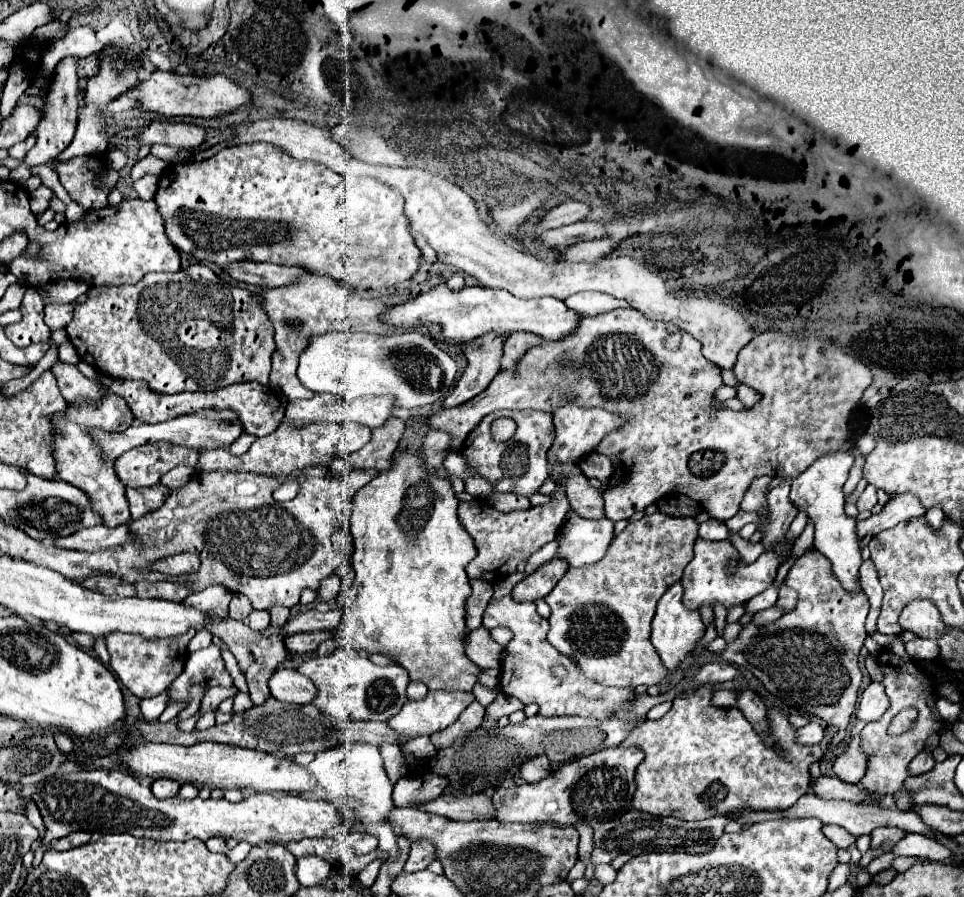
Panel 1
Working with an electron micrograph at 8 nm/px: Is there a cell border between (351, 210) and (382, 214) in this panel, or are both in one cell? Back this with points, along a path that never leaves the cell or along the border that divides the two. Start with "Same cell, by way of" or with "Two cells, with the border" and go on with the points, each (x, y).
Same cell, by way of (368, 209)

